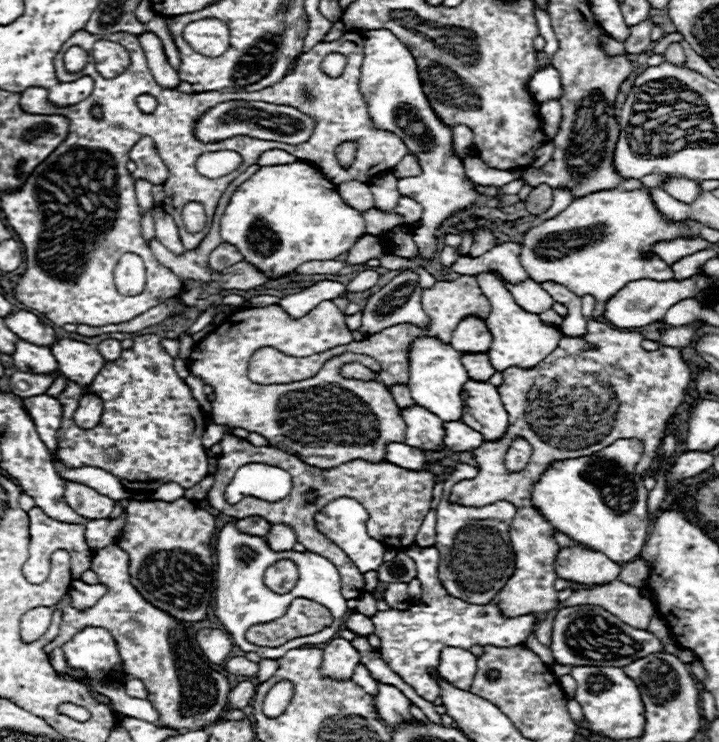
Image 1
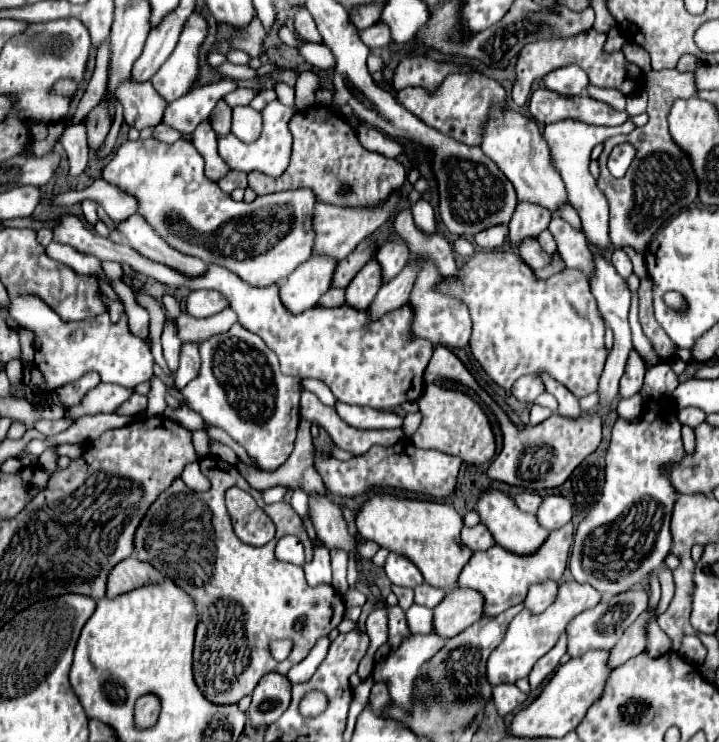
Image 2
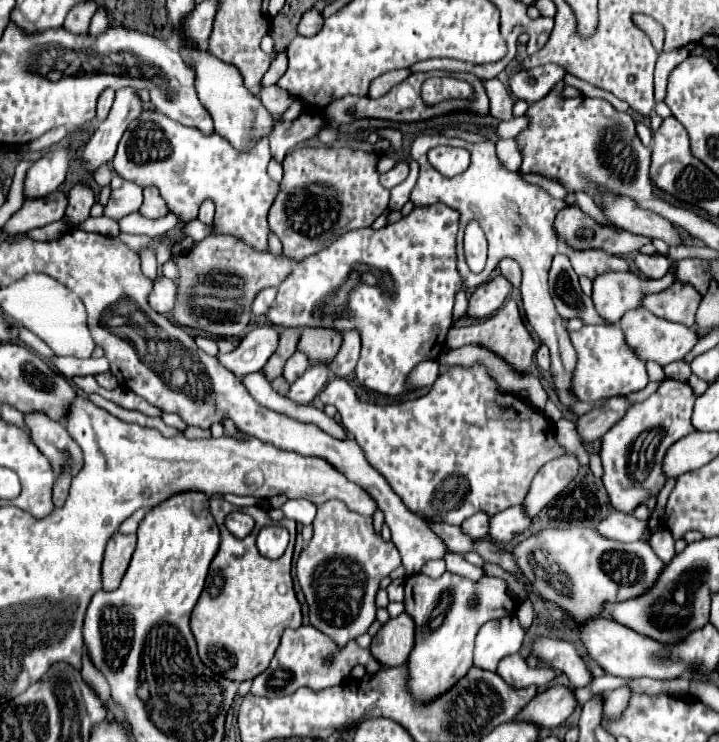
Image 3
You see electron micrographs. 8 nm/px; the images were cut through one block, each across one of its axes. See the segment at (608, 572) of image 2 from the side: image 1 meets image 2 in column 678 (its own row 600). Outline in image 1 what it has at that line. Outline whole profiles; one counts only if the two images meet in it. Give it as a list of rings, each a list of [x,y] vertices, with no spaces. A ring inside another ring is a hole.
[[[416,542],[404,548],[404,554],[408,554],[418,568],[418,578],[422,580],[422,604],[410,606],[408,612],[394,612],[384,610],[376,612],[372,616],[374,620],[374,634],[380,638],[380,656],[382,660],[406,682],[410,684],[418,696],[422,696],[428,702],[434,702],[440,694],[438,682],[428,674],[428,668],[438,668],[440,662],[440,650],[446,646],[460,646],[470,648],[474,644],[478,646],[500,646],[510,648],[524,642],[524,638],[530,634],[534,626],[534,616],[518,616],[518,618],[504,618],[494,602],[486,606],[468,604],[454,596],[448,596],[444,592],[440,580],[438,580],[438,550],[434,546],[420,548]]]

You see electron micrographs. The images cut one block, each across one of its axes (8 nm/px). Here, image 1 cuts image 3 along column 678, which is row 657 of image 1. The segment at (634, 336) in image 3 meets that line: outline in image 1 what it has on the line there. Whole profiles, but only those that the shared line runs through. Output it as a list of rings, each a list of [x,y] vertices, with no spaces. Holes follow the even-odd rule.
[[[332,638],[324,648],[322,670],[334,680],[350,680],[354,666],[360,662],[360,654],[344,638]]]

